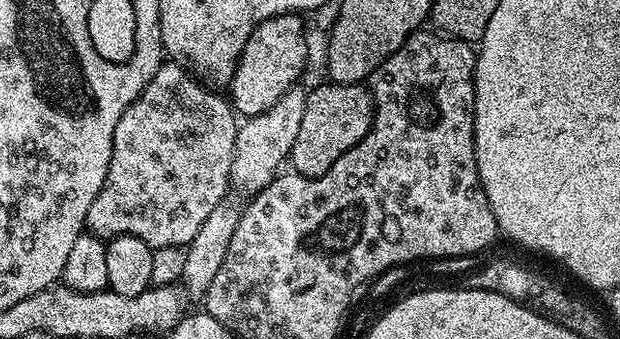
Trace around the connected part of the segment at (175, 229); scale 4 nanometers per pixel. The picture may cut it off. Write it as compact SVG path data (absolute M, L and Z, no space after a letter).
M163 62L157 70L151 82L123 110L119 118L119 126L115 126L115 142L113 143L113 153L111 154L111 166L107 166L107 178L103 182L103 190L91 202L91 210L87 210L85 219L88 231L92 235L102 238L112 238L115 236L134 236L143 238L150 248L162 248L163 246L187 246L195 234L199 234L199 226L203 226L203 221L211 215L211 210L219 206L226 199L225 191L230 191L229 175L231 174L231 158L235 150L235 138L237 137L238 117L235 115L228 99L224 95L216 96L216 91L210 90L200 80L189 75L185 69L172 62Z

